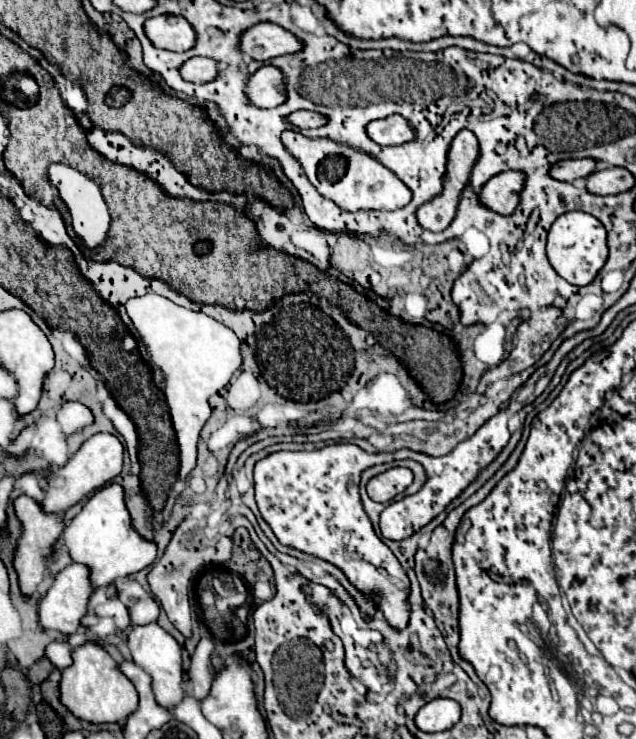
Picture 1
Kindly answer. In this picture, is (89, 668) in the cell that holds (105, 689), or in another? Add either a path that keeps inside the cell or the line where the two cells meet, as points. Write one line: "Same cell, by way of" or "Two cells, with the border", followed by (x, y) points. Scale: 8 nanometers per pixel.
Same cell, by way of (100, 679)

